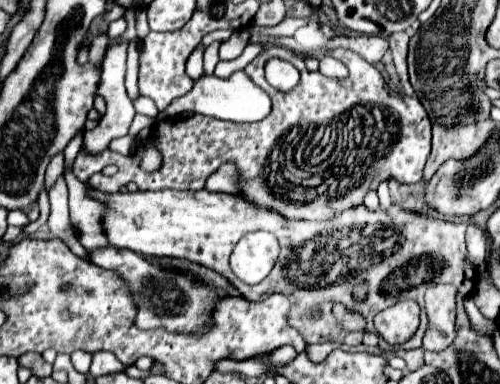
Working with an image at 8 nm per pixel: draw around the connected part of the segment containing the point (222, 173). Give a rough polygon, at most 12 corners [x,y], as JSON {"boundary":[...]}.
{"boundary":[[226,163],[210,175],[206,189],[238,191],[236,167]]}

